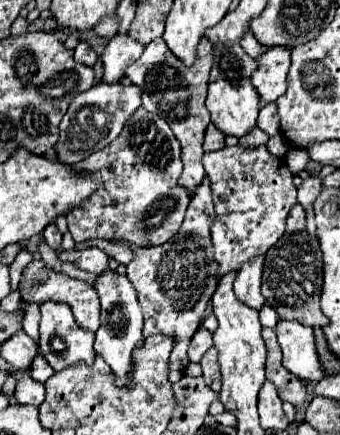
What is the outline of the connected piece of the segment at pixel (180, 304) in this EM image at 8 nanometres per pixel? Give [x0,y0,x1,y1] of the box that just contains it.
[127,176,217,372]

